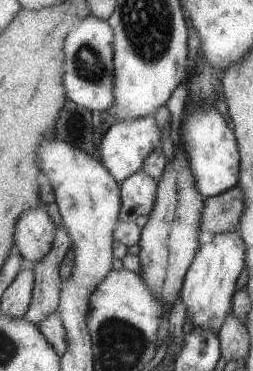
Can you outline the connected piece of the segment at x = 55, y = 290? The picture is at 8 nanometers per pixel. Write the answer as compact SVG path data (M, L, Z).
M58 227L52 250L35 265L36 284L33 290L33 303L25 314L25 317L35 325L39 325L59 310L64 283L60 278L60 268L72 246L69 228Z

